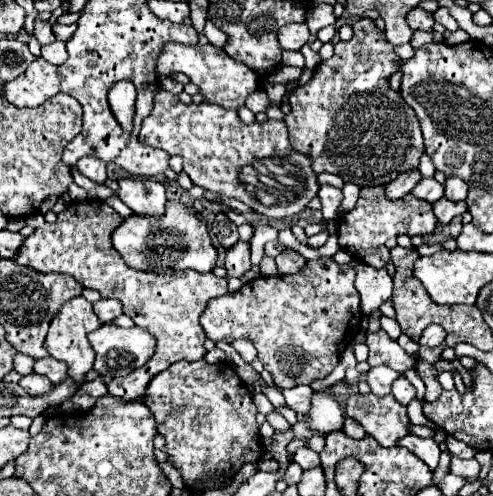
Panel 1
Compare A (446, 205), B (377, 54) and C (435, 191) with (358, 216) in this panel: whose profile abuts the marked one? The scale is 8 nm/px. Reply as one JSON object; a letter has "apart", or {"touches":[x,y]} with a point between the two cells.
{"A":{"touches":[434,214]},"B":{"touches":[372,185]},"C":{"touches":[420,199]}}

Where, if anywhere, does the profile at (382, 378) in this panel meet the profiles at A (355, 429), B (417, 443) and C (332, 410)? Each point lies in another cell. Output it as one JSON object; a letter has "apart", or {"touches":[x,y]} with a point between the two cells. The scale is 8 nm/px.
{"A":"apart","B":"apart","C":"apart"}

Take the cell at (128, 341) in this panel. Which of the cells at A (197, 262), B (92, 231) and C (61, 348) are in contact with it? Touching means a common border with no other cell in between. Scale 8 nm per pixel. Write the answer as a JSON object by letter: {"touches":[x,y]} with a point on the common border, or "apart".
{"A":"apart","B":{"touches":[150,356]},"C":{"touches":[92,346]}}

